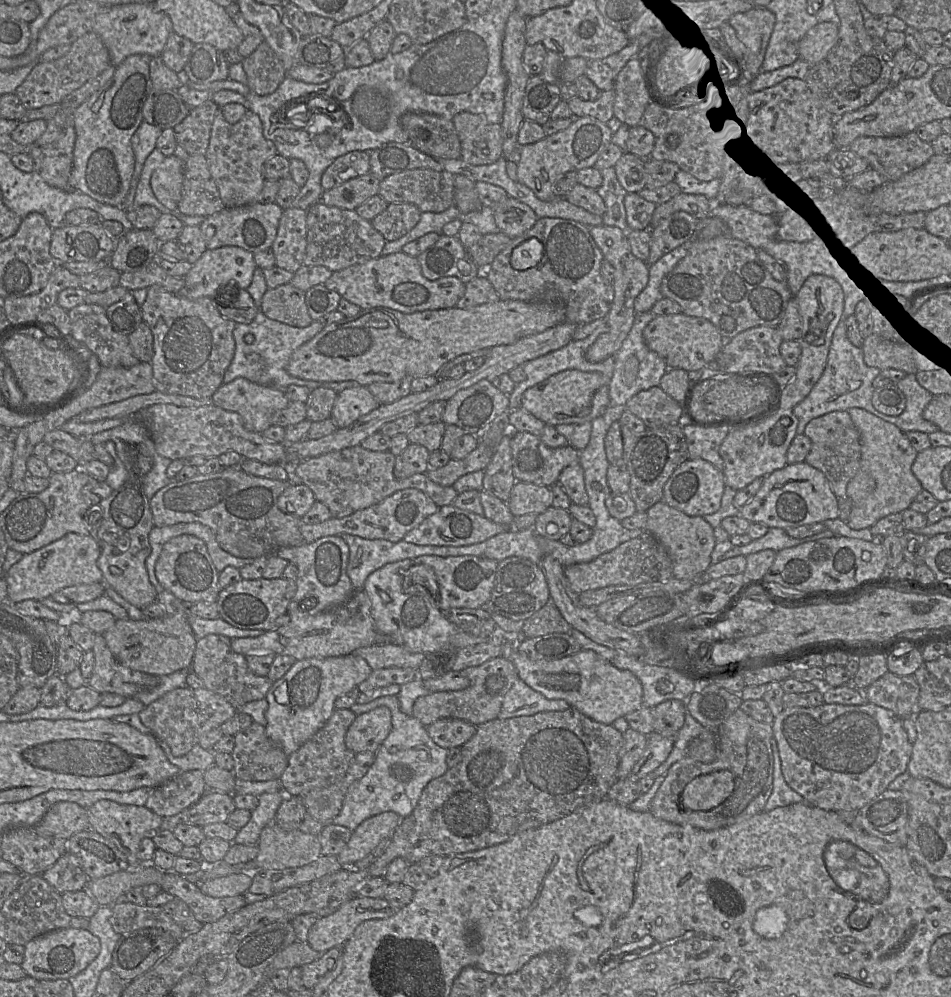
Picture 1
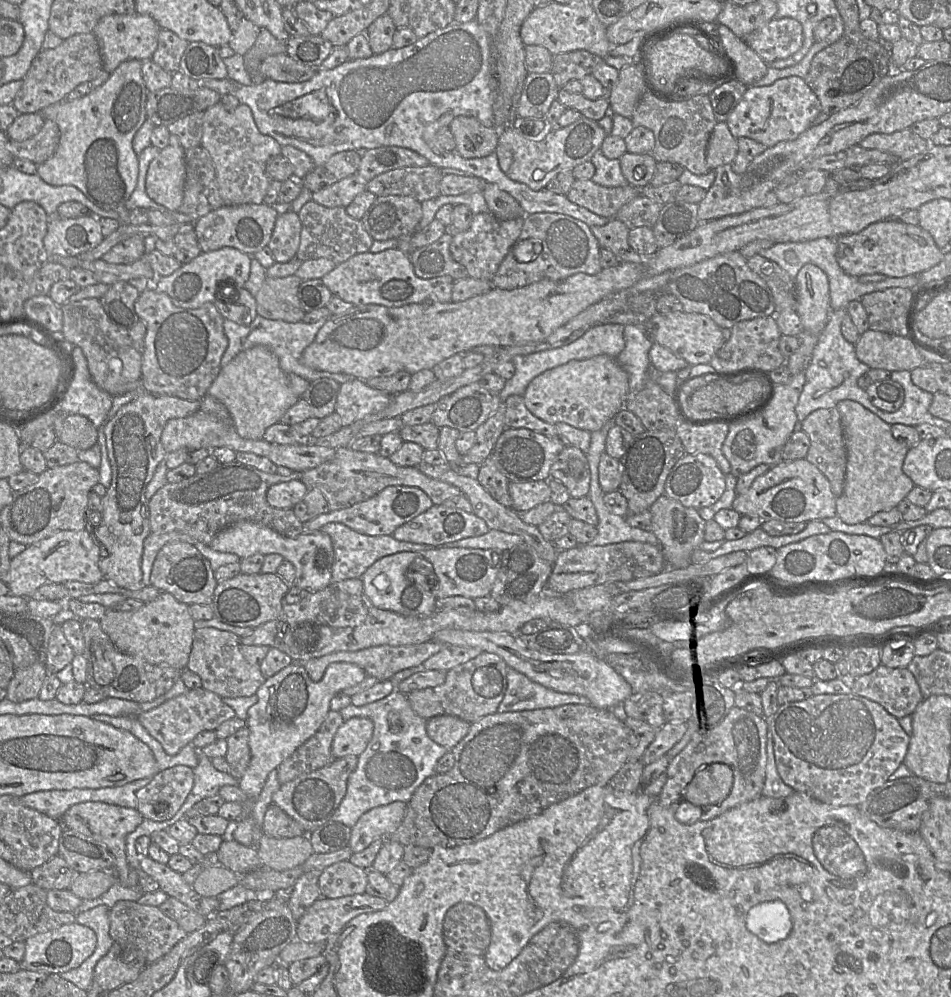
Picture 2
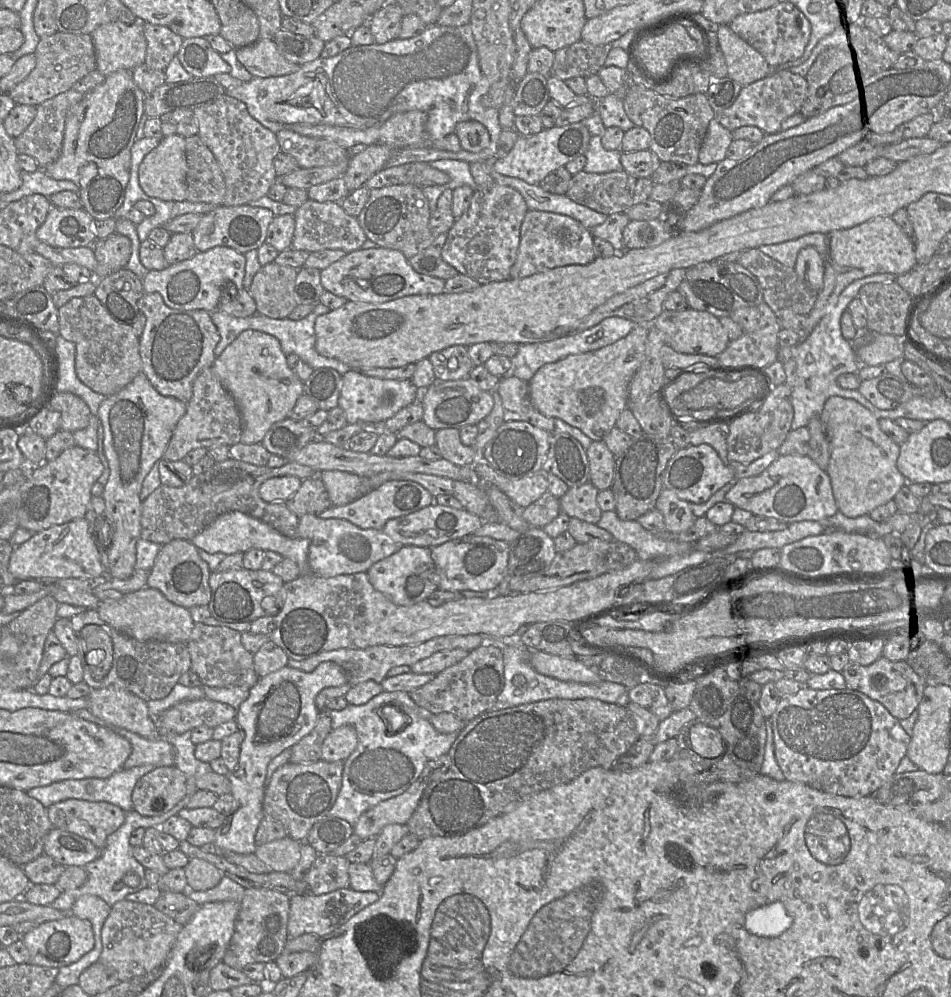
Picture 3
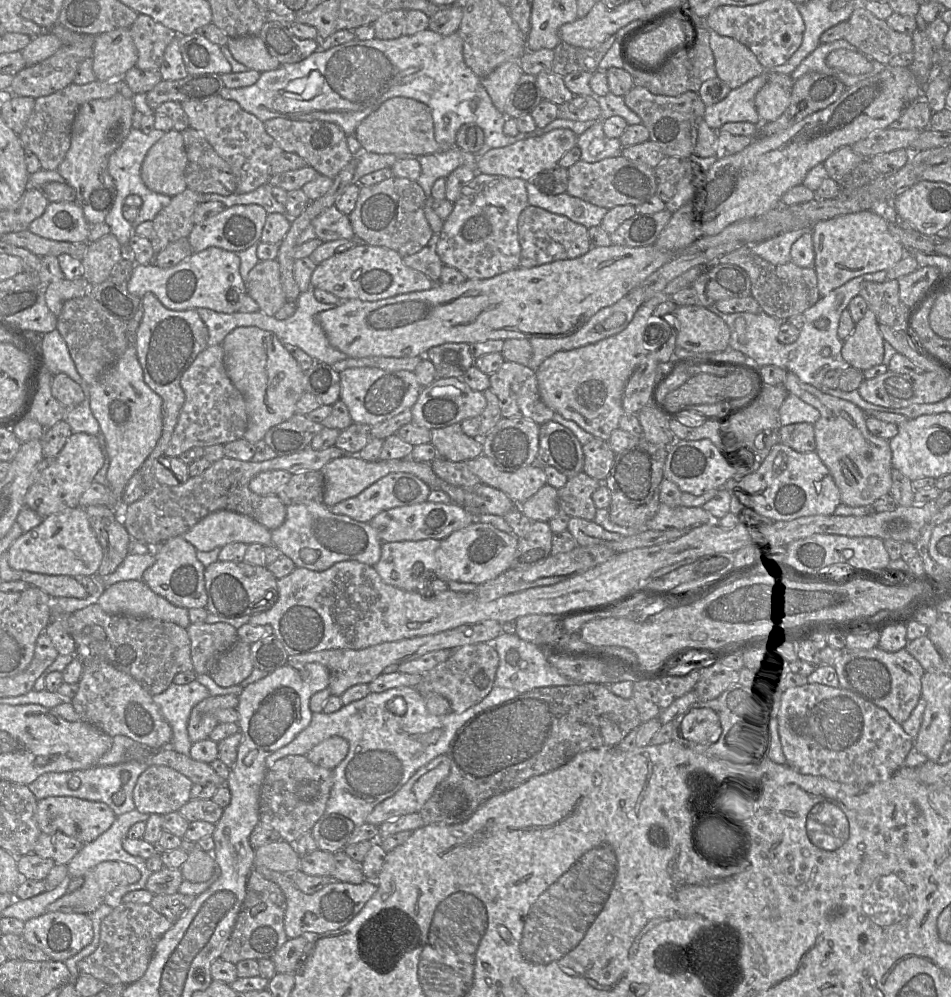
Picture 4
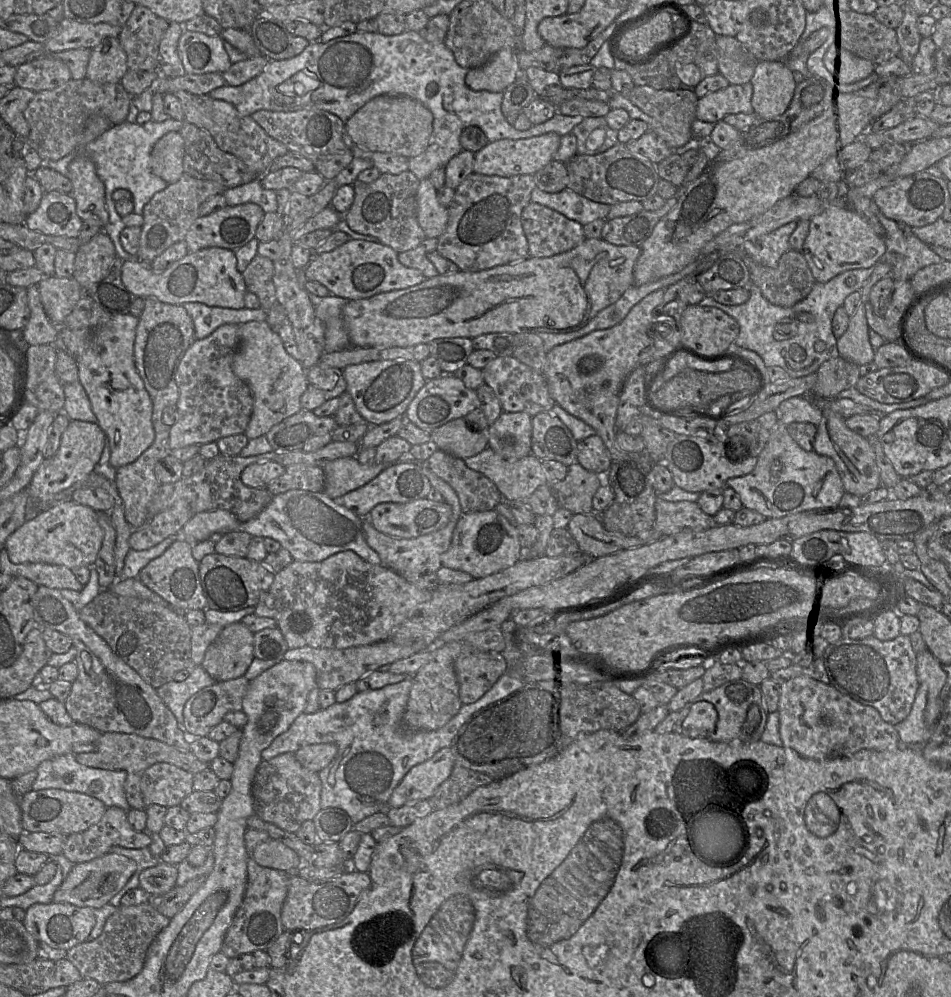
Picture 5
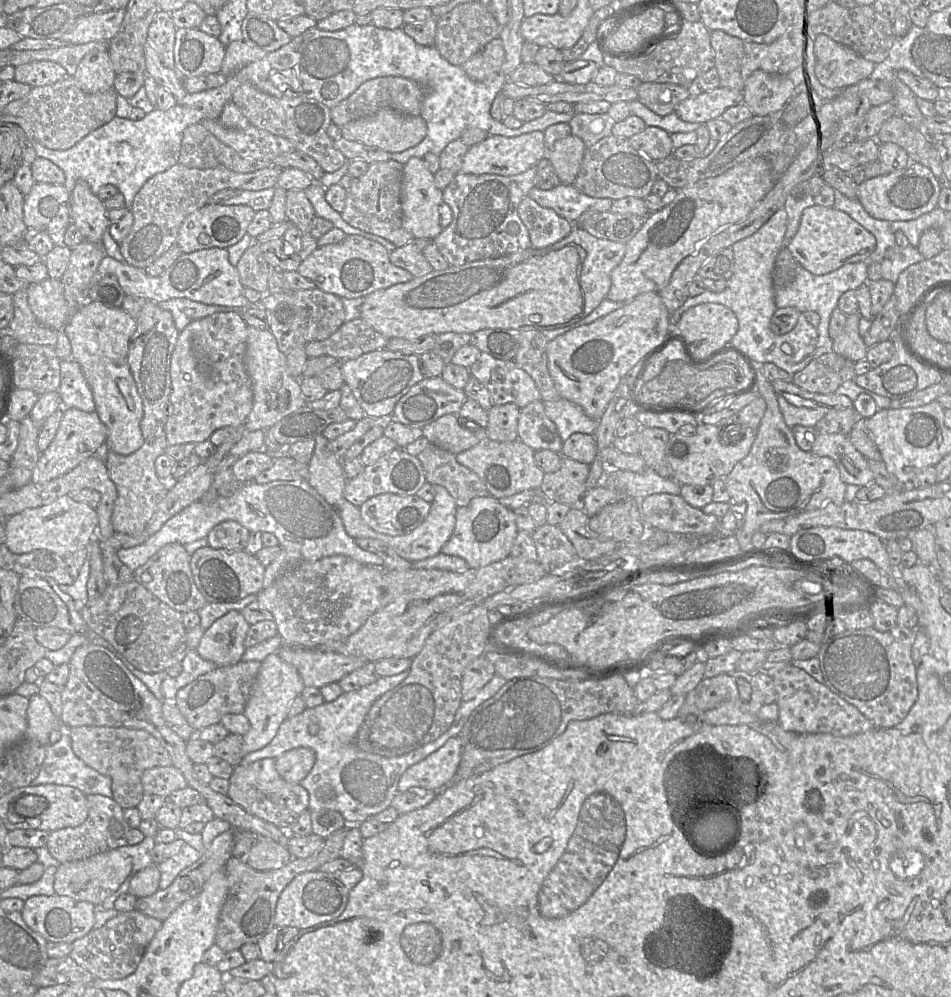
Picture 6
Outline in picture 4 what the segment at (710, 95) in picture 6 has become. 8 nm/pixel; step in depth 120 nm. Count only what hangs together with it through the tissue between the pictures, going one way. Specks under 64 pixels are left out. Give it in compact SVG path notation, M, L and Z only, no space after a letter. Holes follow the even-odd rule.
M769 72L757 76L739 88L732 89L725 99L707 107L705 120L716 129L720 129L729 122L751 122L757 126L763 122L755 106L755 97L758 91L767 83Z

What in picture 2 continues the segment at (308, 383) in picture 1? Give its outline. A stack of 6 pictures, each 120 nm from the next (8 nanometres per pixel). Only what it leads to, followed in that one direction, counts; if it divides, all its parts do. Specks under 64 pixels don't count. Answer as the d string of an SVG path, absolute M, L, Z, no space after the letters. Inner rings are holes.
M257 315L255 319L247 326L239 325L229 319L224 319L224 333L228 339L228 346L224 352L220 366L227 365L237 354L254 346L262 345L272 351L278 358L280 368L286 373L294 373L309 382L322 377L328 377L342 385L345 382L353 380L355 377L346 373L330 373L327 371L314 370L300 363L300 358L306 347L308 347L315 339L319 329L325 324L328 318L321 318L314 323L305 323L303 321L290 323L282 320L266 319Z

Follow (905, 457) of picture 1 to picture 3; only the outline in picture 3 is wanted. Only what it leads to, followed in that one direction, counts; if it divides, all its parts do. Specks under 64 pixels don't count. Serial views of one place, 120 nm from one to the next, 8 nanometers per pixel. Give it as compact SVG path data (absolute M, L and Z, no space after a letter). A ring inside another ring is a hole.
M831 396L826 400L819 417L830 446L830 460L826 472L831 479L838 510L846 517L856 518L869 514L894 499L897 492L908 482L896 466L900 445L881 430L878 419L857 401L839 396Z

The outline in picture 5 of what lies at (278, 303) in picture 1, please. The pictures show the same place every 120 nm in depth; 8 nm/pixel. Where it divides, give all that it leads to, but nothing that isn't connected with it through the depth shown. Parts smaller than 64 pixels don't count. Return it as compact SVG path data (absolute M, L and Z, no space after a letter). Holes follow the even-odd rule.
M256 255L241 274L248 292L255 294L259 299L260 308L268 311L277 301L273 283L273 261Z

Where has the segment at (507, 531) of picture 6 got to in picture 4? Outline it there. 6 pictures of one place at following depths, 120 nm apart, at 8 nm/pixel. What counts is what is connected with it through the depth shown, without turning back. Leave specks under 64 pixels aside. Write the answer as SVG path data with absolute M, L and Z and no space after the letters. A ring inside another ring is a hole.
M475 520L441 540L435 551L438 563L435 576L445 582L482 584L511 568L517 544L518 539L515 535L503 532L489 523Z

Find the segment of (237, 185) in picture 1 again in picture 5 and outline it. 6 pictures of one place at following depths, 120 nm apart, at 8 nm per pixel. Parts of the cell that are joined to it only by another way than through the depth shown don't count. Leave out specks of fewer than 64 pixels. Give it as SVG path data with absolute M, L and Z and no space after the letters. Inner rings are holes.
M182 90L173 94L181 104L185 122L209 133L222 151L242 160L251 172L258 175L259 180L266 174L266 169L273 160L288 151L283 143L269 136L251 116L241 115L228 102L213 99L209 95L195 95Z

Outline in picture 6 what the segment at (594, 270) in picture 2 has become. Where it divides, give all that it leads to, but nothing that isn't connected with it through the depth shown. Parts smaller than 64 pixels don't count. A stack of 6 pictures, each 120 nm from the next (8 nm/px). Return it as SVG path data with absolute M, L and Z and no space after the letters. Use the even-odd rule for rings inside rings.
M529 195L521 200L518 214L529 232L533 248L545 248L562 240L575 226L553 209L539 205Z

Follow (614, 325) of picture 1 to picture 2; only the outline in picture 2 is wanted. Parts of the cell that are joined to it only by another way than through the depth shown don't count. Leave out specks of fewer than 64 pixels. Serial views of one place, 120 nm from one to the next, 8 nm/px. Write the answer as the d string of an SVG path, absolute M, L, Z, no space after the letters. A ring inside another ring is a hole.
M616 217L603 226L590 227L599 242L600 248L612 251L620 262L642 263L644 258L635 252L628 243L629 228Z

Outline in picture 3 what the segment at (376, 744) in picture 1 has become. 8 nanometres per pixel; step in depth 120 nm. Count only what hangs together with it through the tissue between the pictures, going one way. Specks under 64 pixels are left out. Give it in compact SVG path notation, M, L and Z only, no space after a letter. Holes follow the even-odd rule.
M345 725L332 730L321 747L321 760L326 762L345 761L358 745L356 729Z

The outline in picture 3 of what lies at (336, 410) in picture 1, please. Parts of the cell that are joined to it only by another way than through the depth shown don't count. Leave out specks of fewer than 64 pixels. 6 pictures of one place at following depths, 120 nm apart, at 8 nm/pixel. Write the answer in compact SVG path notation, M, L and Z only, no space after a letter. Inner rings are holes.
M349 370L342 375L342 386L338 398L338 406L344 411L349 424L356 422L382 425L399 410L414 401L420 401L420 393L411 380L382 379L362 374L356 370Z

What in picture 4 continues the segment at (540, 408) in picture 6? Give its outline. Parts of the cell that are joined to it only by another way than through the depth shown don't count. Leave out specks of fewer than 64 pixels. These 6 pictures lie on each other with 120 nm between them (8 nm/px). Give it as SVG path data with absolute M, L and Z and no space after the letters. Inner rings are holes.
M554 420L548 421L540 425L537 464L553 466L568 478L574 477L583 471L582 446L568 428Z

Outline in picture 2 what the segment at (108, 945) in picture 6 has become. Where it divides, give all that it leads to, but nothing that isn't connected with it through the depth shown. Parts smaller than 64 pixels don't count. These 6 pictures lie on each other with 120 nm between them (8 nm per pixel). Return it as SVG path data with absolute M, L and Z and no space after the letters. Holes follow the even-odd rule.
M118 901L110 908L109 934L114 942L136 946L151 964L165 956L187 933L172 919L163 914L159 907L142 905L135 901Z

